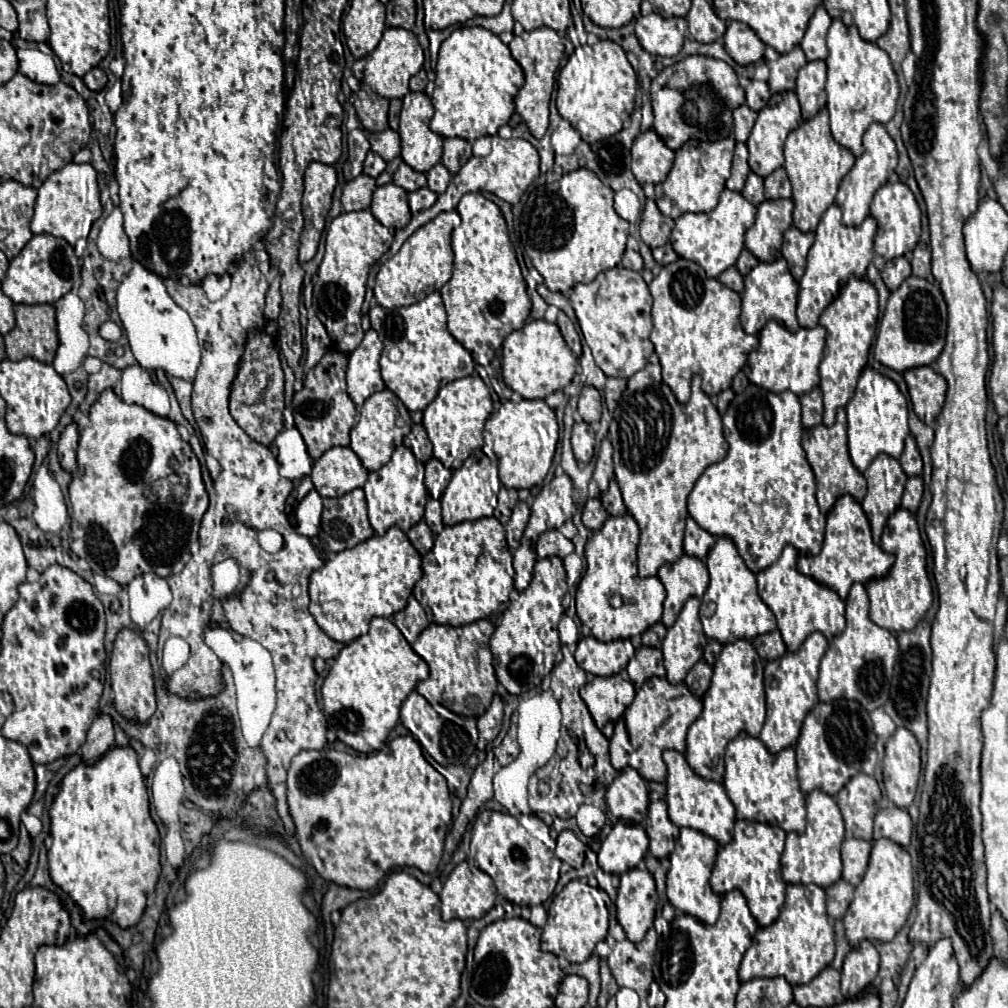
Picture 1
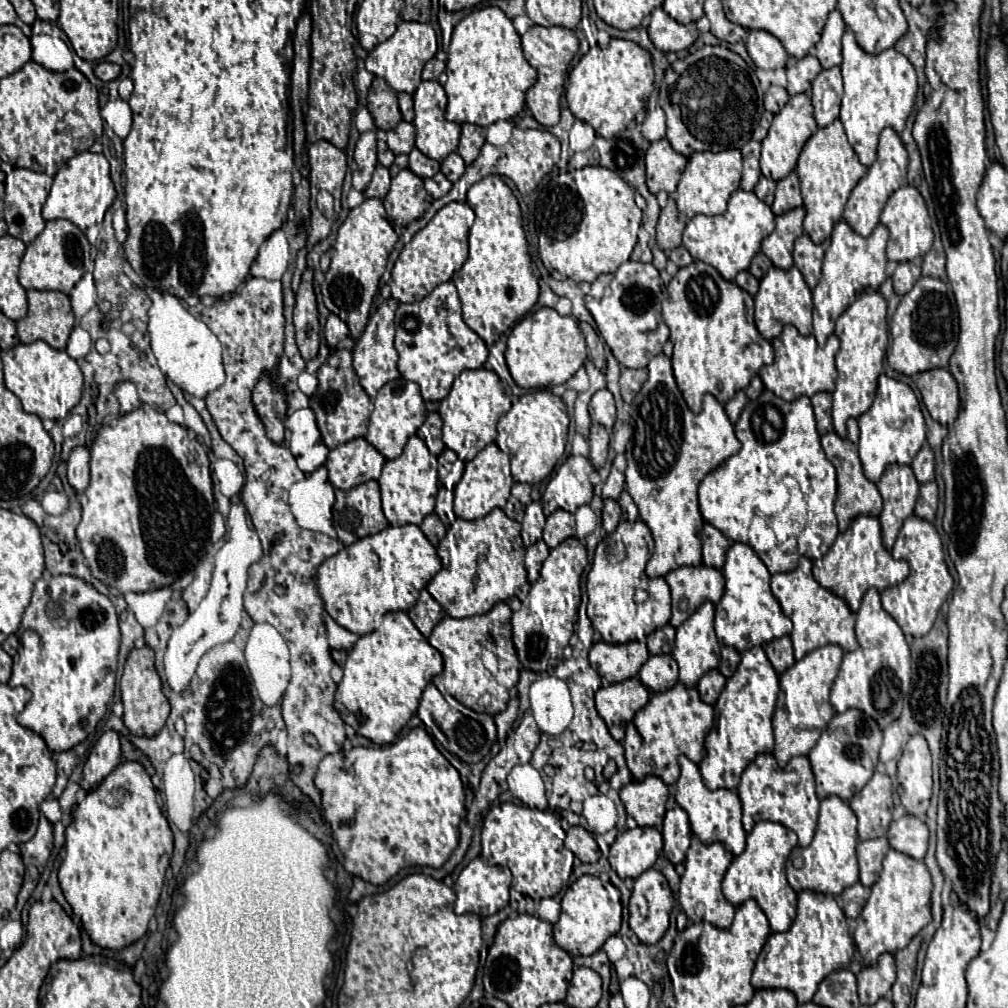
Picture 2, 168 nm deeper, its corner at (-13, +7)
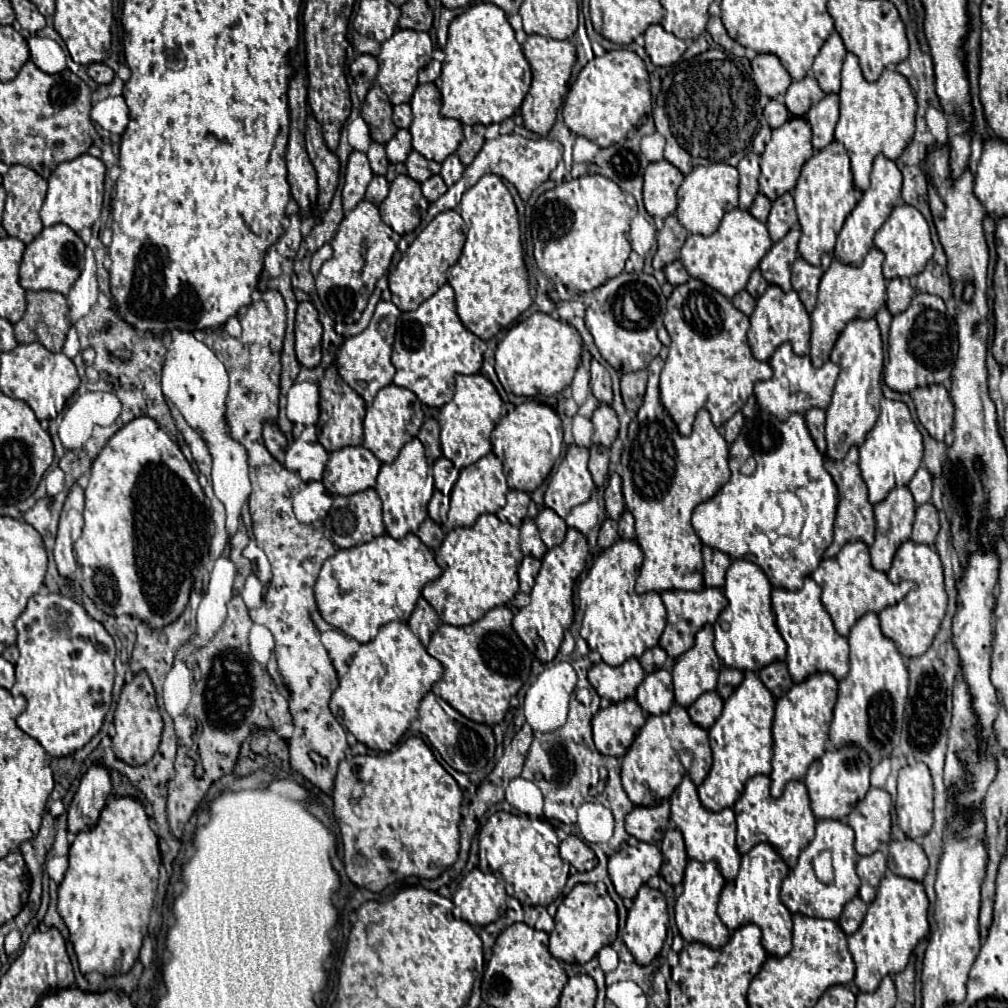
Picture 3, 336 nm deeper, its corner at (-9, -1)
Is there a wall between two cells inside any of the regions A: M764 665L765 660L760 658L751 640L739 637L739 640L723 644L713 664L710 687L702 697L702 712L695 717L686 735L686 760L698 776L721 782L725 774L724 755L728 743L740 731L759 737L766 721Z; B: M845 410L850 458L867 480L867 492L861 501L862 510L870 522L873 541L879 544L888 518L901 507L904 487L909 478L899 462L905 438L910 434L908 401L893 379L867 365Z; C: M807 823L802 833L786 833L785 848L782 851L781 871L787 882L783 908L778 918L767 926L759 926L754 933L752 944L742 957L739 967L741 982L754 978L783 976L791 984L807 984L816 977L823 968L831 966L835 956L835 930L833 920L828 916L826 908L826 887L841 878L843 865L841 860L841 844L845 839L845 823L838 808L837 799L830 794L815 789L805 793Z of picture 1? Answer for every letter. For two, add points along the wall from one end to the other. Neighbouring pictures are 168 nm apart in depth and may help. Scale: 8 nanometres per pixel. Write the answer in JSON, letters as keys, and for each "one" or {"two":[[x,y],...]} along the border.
{"A":"one","B":{"two":[[898,459],[881,452],[865,468],[863,473]]},"C":{"two":[[787,883],[815,883],[825,888]]}}

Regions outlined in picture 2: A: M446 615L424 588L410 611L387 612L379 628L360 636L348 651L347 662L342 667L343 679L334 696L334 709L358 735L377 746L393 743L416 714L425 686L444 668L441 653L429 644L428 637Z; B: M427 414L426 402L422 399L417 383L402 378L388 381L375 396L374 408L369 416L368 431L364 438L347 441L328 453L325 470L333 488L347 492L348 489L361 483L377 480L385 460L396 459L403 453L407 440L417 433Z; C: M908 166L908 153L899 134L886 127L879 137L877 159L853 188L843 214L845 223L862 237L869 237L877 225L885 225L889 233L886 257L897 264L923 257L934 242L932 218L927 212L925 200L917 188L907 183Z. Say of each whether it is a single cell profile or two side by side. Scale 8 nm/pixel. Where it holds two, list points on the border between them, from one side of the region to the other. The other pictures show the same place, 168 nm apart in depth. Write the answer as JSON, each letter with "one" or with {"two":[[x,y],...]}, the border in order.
{"A":{"two":[[408,612],[408,617],[414,626],[427,638]]},"B":{"two":[[364,438],[375,448],[385,459]]},"C":{"two":[[906,183],[897,188],[888,197],[879,216],[880,223]]}}

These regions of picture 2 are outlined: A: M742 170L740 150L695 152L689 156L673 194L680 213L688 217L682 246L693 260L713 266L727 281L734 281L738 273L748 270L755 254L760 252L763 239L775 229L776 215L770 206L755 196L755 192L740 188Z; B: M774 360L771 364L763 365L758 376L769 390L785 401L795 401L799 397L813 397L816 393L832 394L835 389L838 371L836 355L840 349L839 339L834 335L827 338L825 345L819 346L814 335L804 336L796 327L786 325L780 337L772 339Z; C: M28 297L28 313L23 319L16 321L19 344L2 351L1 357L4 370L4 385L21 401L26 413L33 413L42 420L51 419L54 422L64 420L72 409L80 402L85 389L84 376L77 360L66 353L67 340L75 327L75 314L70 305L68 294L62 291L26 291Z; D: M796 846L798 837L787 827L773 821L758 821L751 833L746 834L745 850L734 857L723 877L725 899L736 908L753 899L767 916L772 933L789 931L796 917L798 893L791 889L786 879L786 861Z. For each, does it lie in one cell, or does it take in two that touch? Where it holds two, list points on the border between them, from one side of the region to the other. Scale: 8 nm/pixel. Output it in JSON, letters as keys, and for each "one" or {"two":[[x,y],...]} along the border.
{"A":{"two":[[739,189],[728,198],[726,209],[720,214],[697,214],[688,220]]},"B":"one","C":{"two":[[20,342],[27,343],[41,338],[53,347],[65,350]]},"D":"one"}

